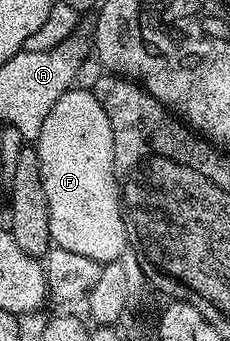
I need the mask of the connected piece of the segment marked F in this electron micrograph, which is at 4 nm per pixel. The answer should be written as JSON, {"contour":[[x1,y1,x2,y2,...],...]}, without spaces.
{"contour":[[73,86,62,94,42,123,41,134,34,147,40,159,42,186,46,190,46,202,50,210,53,245,92,258,101,266,119,261,129,242,124,229,120,186,114,166,114,134,110,130,110,118,106,118,106,110,102,110,95,91,88,89,87,92,84,88]]}

